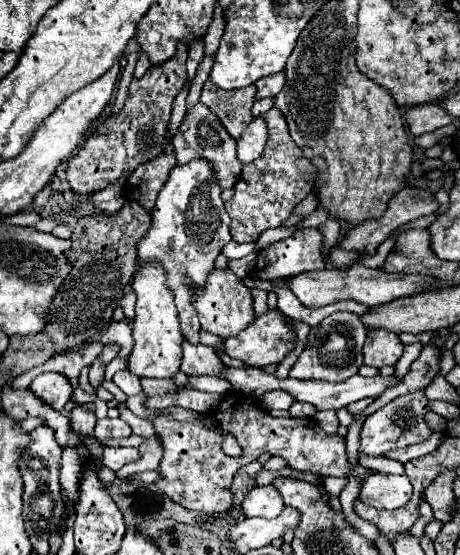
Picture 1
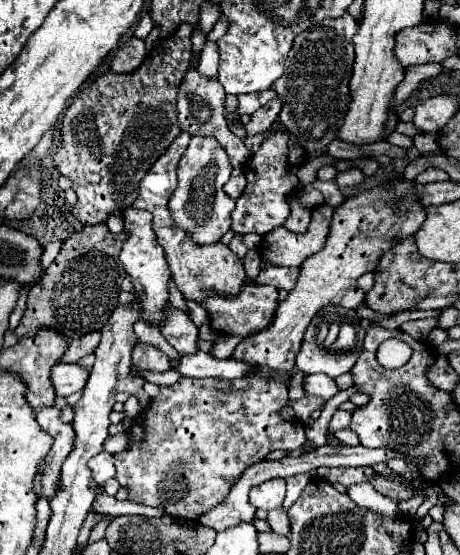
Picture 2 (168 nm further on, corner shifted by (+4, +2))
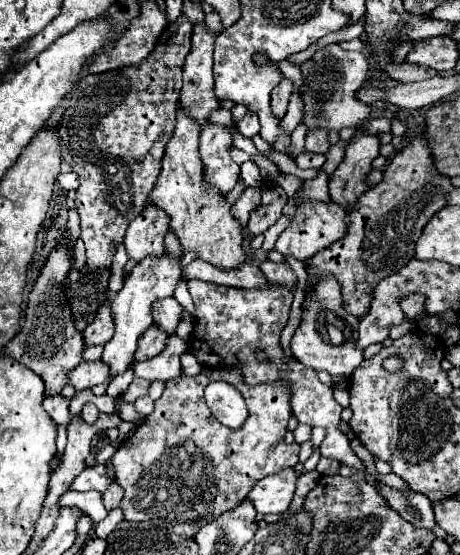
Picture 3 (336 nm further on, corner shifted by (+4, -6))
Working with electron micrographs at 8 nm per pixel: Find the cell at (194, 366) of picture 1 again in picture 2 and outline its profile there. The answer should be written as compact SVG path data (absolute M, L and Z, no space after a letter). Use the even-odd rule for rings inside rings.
M168 304L164 310L164 320L158 324L158 328L176 352L180 354L196 352L198 328L182 310Z

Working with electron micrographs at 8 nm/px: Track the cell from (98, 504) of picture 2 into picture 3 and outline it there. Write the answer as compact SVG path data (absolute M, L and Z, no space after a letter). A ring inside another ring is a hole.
M66 492L60 496L60 506L64 508L80 508L86 512L94 524L102 522L108 516L108 510L102 504L102 494L100 492Z

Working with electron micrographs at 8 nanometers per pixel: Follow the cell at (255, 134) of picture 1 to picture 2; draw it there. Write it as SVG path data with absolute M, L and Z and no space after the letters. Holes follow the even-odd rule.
M272 98L272 100L270 100L266 106L262 106L256 114L252 114L250 124L246 126L248 136L254 136L254 134L258 134L258 132L268 130L268 128L278 120L280 110L282 110L282 100L280 100L280 98Z

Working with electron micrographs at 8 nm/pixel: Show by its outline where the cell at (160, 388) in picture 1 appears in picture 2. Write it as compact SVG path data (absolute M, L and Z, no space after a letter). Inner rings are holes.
M138 344L132 352L132 366L138 370L154 370L154 372L166 372L170 368L170 358L152 344Z

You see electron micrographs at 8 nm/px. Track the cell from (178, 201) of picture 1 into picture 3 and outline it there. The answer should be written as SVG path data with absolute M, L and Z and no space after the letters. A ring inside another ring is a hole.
M208 124L200 130L200 160L204 164L206 188L218 188L222 194L230 192L240 178L240 166L228 154L230 146L232 136L228 128Z

